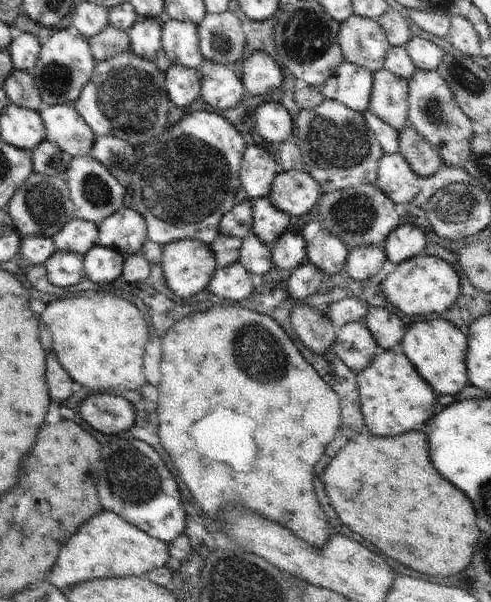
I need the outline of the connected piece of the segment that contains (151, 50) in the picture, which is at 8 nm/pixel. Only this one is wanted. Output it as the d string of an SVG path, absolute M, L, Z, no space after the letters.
M138 16L135 24L129 29L130 50L141 58L147 58L154 62L157 52L161 50L161 32L163 23L168 19L163 18L143 18Z

